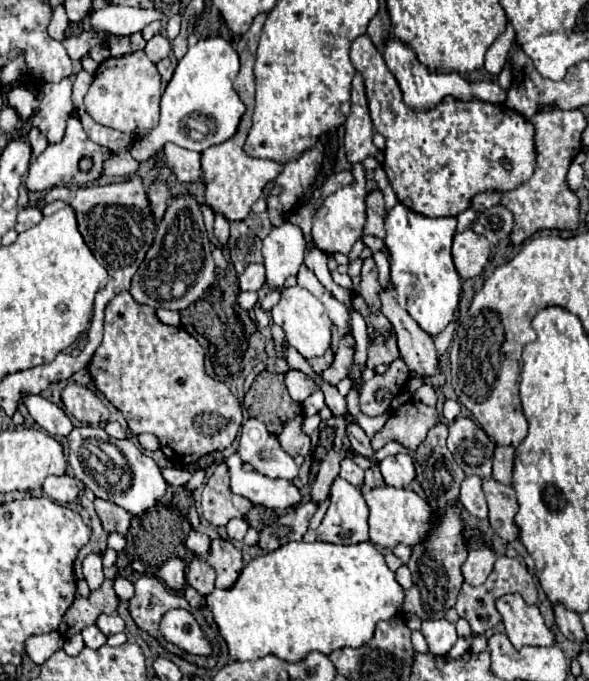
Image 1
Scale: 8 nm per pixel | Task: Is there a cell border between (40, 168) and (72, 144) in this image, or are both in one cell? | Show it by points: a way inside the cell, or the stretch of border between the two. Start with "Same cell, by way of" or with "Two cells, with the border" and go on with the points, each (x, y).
Same cell, by way of (61, 159)

